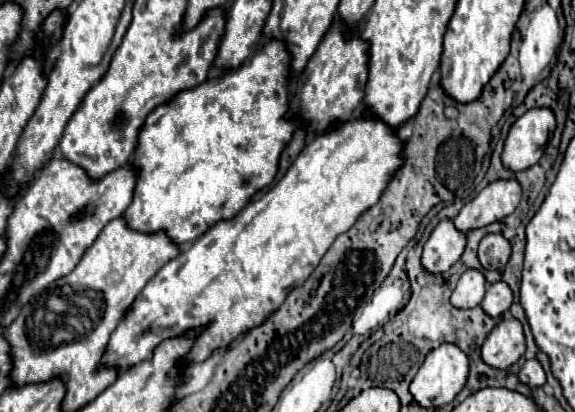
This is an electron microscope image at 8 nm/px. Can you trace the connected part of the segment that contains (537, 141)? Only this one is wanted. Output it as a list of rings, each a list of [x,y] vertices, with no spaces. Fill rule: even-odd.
[[[550,109],[526,111],[508,131],[502,151],[502,165],[514,173],[536,165],[554,127],[556,121]]]

